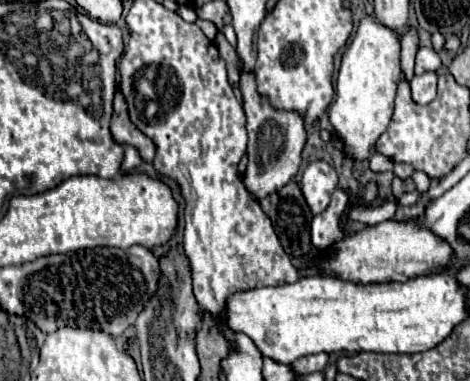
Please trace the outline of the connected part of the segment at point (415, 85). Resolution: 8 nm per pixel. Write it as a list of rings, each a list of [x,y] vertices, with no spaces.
[[[422,73],[422,75],[414,75],[414,79],[410,81],[412,87],[412,99],[418,105],[428,105],[434,97],[436,97],[436,73]]]

